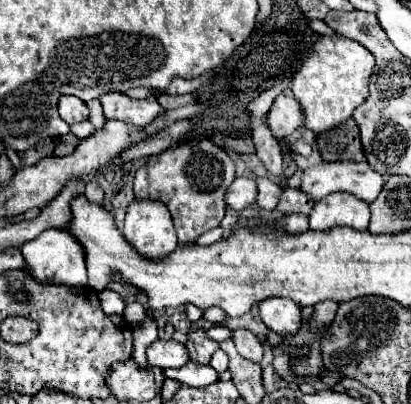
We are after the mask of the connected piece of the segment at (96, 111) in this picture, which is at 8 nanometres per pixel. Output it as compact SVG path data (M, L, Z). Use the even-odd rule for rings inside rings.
M97 98L92 99L92 100L88 101L86 104L90 111L89 118L88 118L90 123L96 129L103 128L106 119L104 117L102 105L101 105L99 99L97 99Z

